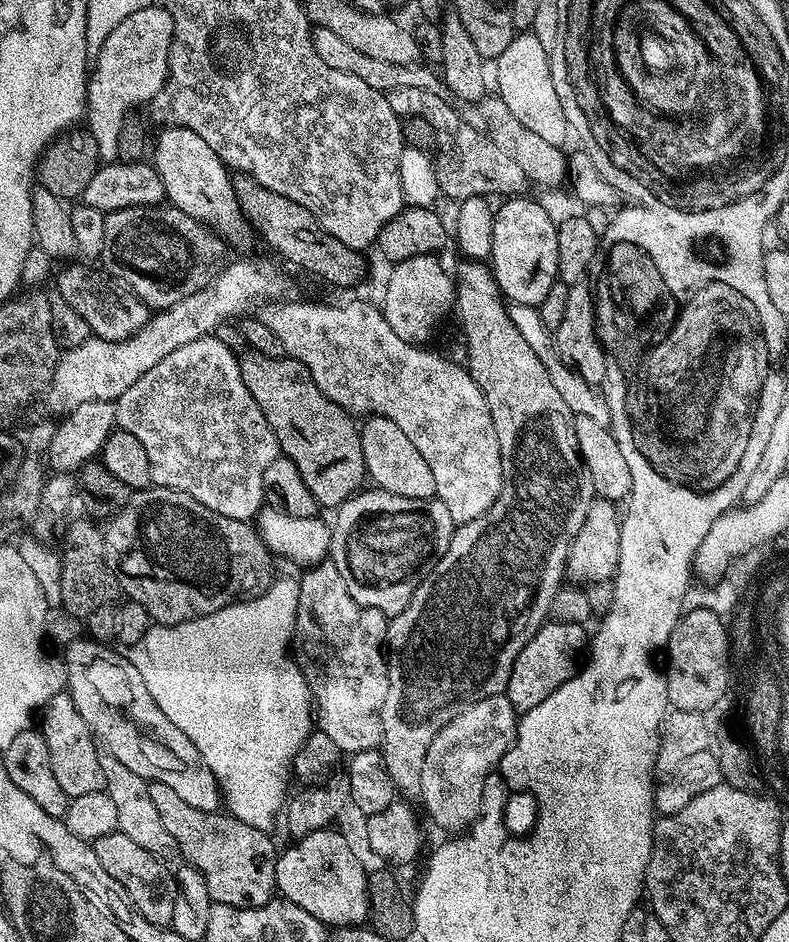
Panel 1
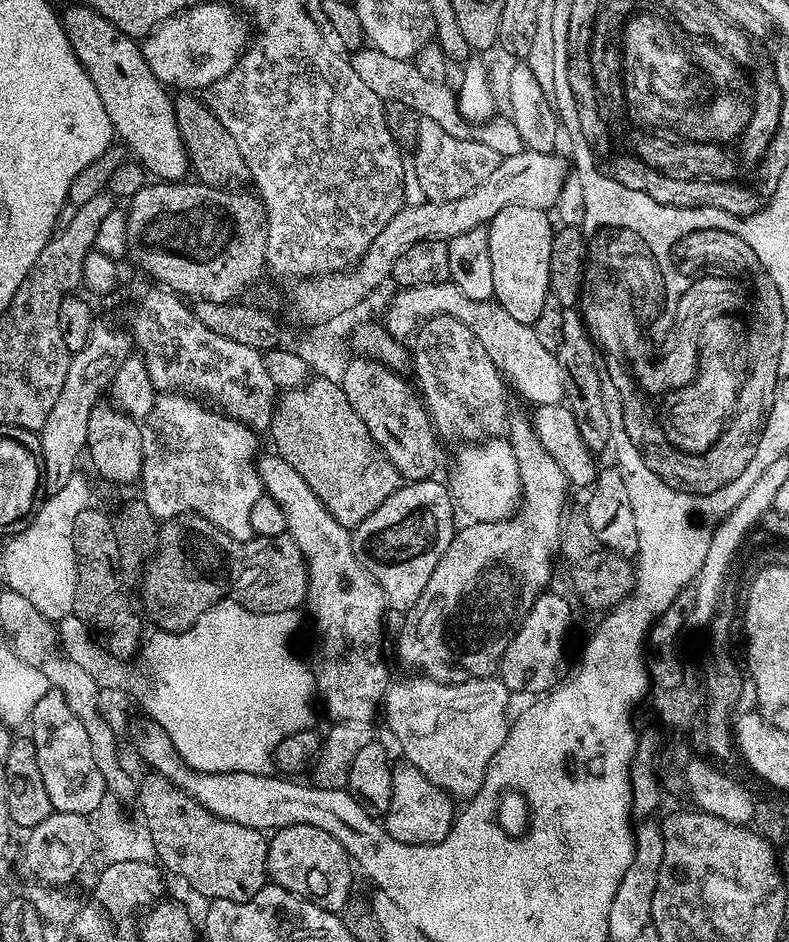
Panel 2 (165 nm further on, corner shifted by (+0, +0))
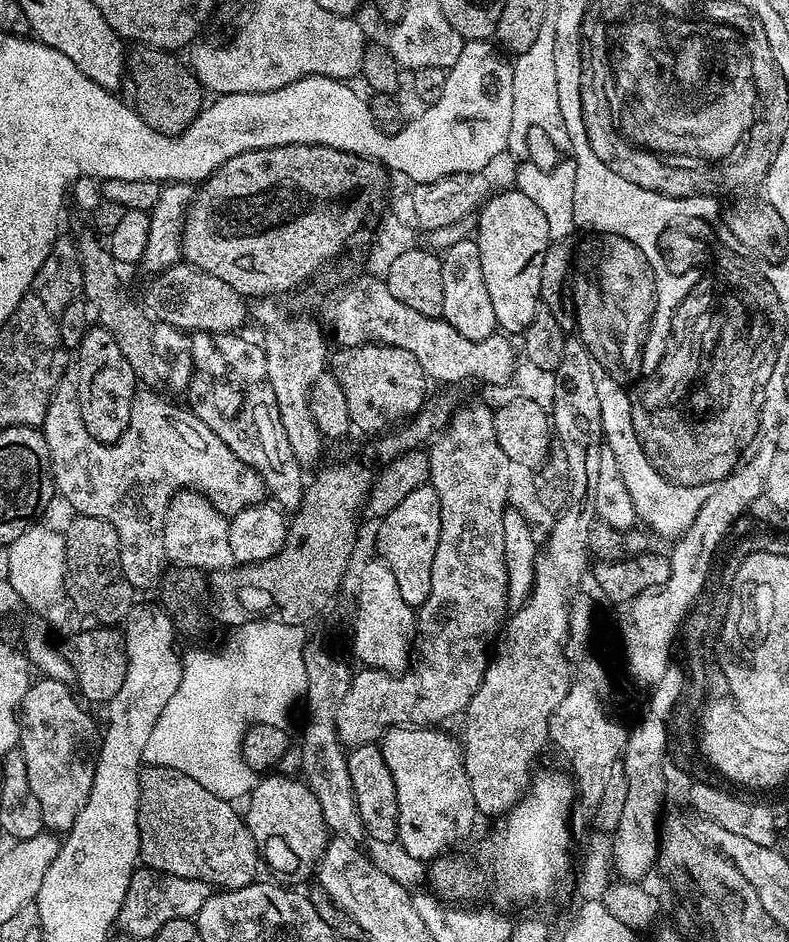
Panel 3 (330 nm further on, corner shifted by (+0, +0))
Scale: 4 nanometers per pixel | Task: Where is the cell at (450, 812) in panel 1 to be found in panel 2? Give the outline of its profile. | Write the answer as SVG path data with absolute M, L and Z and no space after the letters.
M416 674L413 676L416 676L413 680L393 679L391 683L389 683L388 688L384 691L382 716L384 712L384 720L388 723L389 730L396 735L396 740L400 743L401 750L404 751L403 759L407 761L407 763L413 764L418 770L422 770L422 774L426 774L426 778L430 778L430 782L434 782L434 786L438 786L443 792L448 793L449 796L455 798L457 801L467 802L471 800L474 794L478 794L478 790L486 778L486 770L494 758L494 754L498 754L502 742L506 742L506 738L508 737L508 725L510 723L510 712L508 716L509 690L498 678L467 680L466 682L458 682L457 684L440 684L436 680L431 680L429 676L423 674Z

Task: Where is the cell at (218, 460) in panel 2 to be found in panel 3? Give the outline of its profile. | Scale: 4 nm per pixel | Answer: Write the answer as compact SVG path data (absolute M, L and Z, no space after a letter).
M181 490L168 504L168 512L164 515L164 531L162 547L164 555L173 565L182 568L198 568L211 574L233 567L232 551L230 550L230 534L228 533L229 517L223 515L213 506L207 496L195 490Z

